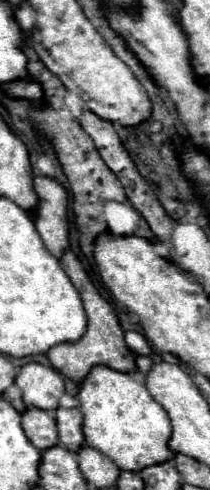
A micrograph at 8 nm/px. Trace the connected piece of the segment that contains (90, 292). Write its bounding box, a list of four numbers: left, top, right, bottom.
[47,250,135,382]

